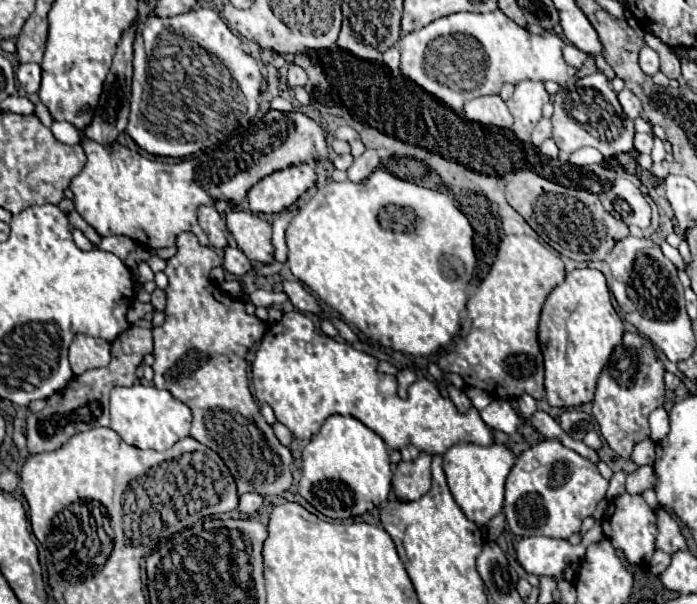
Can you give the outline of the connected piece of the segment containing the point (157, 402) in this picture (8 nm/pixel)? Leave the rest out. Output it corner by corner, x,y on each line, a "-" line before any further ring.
136,383
132,387
114,387
110,393
110,429
114,429
124,443
138,449
164,451
190,435
190,423
190,409
176,401
168,391
160,391
154,385

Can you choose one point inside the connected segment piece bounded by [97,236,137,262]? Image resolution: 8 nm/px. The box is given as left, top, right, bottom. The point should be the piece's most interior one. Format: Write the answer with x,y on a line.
119,245

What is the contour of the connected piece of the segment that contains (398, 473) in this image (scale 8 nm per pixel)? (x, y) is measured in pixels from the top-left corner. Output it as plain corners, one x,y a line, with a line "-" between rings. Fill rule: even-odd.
420,453
420,457
414,461
398,463
398,467
394,471
394,479
392,479
392,487
398,495
398,499
416,501
428,493
428,487
432,485
430,459
432,457
428,453

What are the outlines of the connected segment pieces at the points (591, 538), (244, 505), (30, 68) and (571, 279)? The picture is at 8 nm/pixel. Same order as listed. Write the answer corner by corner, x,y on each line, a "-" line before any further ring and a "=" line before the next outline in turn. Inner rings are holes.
595,520
593,528
585,533
578,547
570,545
564,539
552,539
544,535
524,537
516,547
518,561
526,573
534,573
538,577
562,575
568,563
584,559
588,545
603,537
601,522
602,520
600,520
600,525
596,525
=
244,493
244,495
240,495
240,505
238,505
238,509
244,511
244,513
248,513
248,515
252,515
252,513
256,513
256,511
262,507
262,501
264,501
262,495
=
22,63
16,71
16,77
20,81
20,85
24,87
24,91
28,95
32,93
38,93
40,89
40,75
42,75
42,69
38,63
=
574,269
546,297
538,341
546,369
546,399
552,407
578,407
594,399
596,381
610,353
622,341
624,324
610,303
606,277
598,269

